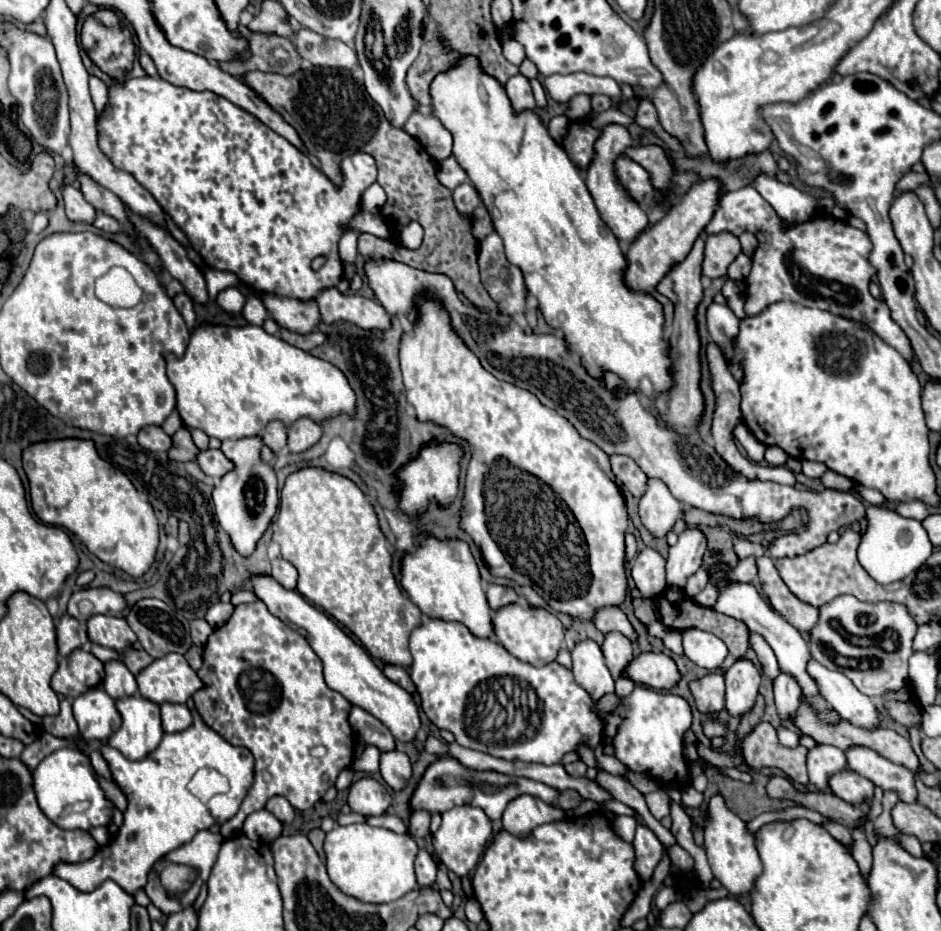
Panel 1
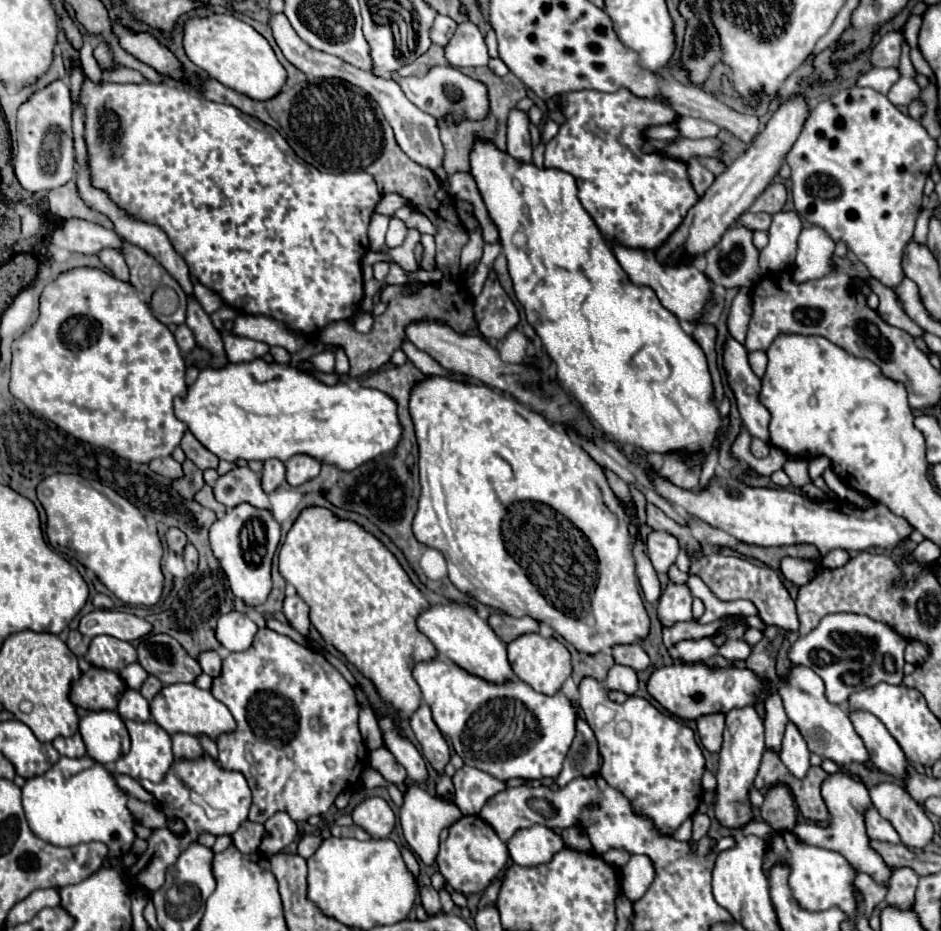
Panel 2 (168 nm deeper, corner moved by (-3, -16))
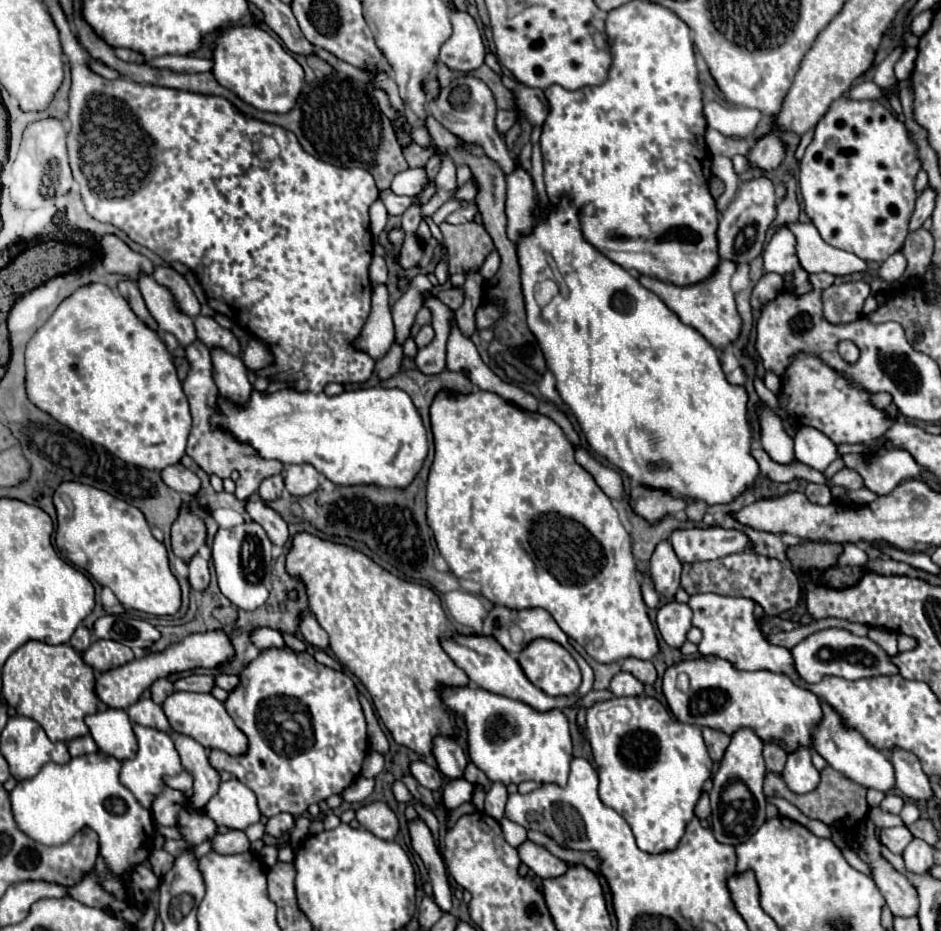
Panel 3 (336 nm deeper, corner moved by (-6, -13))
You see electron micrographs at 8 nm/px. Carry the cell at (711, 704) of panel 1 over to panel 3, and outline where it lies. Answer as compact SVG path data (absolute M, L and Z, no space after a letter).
M703 727L703 739L705 739L705 745L709 749L709 757L713 761L721 761L727 745L729 745L729 737L721 731L715 731L715 729L709 729L709 727Z

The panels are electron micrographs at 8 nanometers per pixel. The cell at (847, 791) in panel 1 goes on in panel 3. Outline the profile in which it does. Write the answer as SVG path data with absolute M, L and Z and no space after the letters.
M893 827L893 829L883 829L881 831L881 843L887 845L887 849L895 855L901 855L903 849L909 845L909 841L913 839L911 831L907 827Z

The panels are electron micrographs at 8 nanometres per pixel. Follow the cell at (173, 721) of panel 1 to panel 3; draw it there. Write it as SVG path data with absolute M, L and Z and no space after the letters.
M187 735L175 737L175 749L181 755L181 763L185 771L193 777L193 797L187 801L191 809L205 809L207 801L217 793L219 789L219 773L209 765L205 749Z

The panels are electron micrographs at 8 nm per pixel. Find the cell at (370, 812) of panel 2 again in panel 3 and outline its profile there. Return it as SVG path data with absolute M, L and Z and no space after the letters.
M381 801L363 805L357 811L357 821L365 831L373 833L375 837L387 839L387 841L395 839L395 835L399 831L399 821L397 821L395 813Z

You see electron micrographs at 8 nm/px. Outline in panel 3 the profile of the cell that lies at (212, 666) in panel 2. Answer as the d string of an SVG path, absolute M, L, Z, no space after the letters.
M217 675L215 677L215 685L221 687L221 689L225 689L227 693L231 693L239 685L239 679L235 675Z

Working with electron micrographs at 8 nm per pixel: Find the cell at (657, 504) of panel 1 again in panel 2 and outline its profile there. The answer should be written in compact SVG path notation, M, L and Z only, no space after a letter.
M652 530L648 534L646 548L648 548L648 558L652 560L656 572L668 572L670 564L676 562L676 556L680 552L678 540L674 540L670 532L658 532L658 530Z

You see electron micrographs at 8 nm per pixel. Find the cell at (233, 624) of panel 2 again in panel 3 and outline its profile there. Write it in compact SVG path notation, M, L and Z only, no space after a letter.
M257 629L257 631L253 631L251 641L253 641L255 647L259 647L263 651L265 649L273 649L273 647L277 647L277 649L285 647L285 641L283 641L281 633L277 633L273 629Z

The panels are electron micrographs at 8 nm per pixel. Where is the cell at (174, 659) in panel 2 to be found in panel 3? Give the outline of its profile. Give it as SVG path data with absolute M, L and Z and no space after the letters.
M189 675L189 677L183 677L183 679L175 681L175 689L177 689L177 691L211 693L213 687L215 687L215 681L213 681L213 677L209 677L209 675Z

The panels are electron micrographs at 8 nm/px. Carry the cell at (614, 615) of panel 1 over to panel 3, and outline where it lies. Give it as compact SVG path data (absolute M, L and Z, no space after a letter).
M627 657L623 661L623 671L629 671L631 675L635 675L643 685L653 685L655 679L657 679L657 671L653 667L651 661L641 661L641 659L633 659L633 657Z

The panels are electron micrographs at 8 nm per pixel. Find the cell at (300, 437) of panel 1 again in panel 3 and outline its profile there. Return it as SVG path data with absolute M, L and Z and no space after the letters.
M287 465L285 489L293 497L305 497L319 487L319 473L311 465Z

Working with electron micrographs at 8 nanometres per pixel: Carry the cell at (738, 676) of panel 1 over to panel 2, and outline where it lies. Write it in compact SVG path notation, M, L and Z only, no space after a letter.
M734 708L726 714L724 744L720 750L720 768L718 768L718 786L716 786L716 818L728 826L738 828L752 818L748 790L752 788L754 776L760 766L764 746L764 724L754 708Z

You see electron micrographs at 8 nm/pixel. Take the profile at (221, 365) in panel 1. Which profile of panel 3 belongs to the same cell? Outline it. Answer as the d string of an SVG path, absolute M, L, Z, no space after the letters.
M371 387L371 389L357 389L357 391L345 391L341 395L335 395L335 397L327 397L325 393L297 393L293 389L283 389L283 391L277 391L277 393L257 393L253 391L251 399L247 401L247 405L233 405L229 401L225 401L223 397L219 397L219 409L221 409L221 415L213 417L215 423L221 423L227 431L231 431L239 441L243 443L249 443L253 445L261 457L265 459L277 459L285 465L291 465L291 463L309 463L313 465L321 475L325 475L329 481L333 481L335 485L381 485L383 489L407 489L413 479L417 477L417 473L421 471L425 459L427 459L427 451L429 451L429 445L427 445L427 433L425 433L425 427L423 427L423 421L421 421L421 415L417 411L417 407L413 405L411 397L401 391L401 389L385 389L385 387Z

